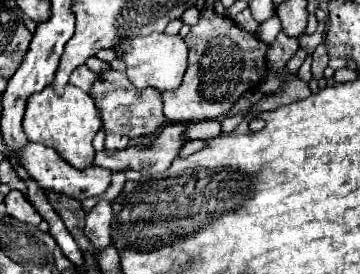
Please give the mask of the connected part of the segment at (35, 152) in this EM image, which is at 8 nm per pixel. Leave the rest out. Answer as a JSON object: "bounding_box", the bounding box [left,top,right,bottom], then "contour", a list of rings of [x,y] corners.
{"bounding_box":[20,143,112,201],"contour":[[[30,143],[30,147],[24,147],[24,151],[20,151],[20,163],[24,163],[24,167],[28,167],[30,175],[40,183],[40,187],[54,191],[54,193],[62,193],[62,195],[70,195],[76,201],[82,201],[86,197],[98,197],[102,195],[110,181],[112,181],[112,171],[104,169],[104,167],[86,167],[86,169],[76,169],[72,165],[68,165],[52,147],[46,147],[42,143]]]}

